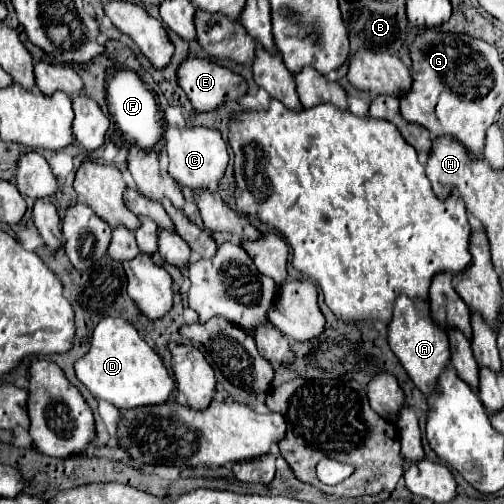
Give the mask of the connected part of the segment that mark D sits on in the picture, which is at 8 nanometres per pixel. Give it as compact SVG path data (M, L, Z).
M108 317L96 325L88 353L74 363L74 369L76 377L90 389L94 397L106 399L118 409L164 403L174 389L174 381L170 379L162 359L140 337L134 325L122 317Z

